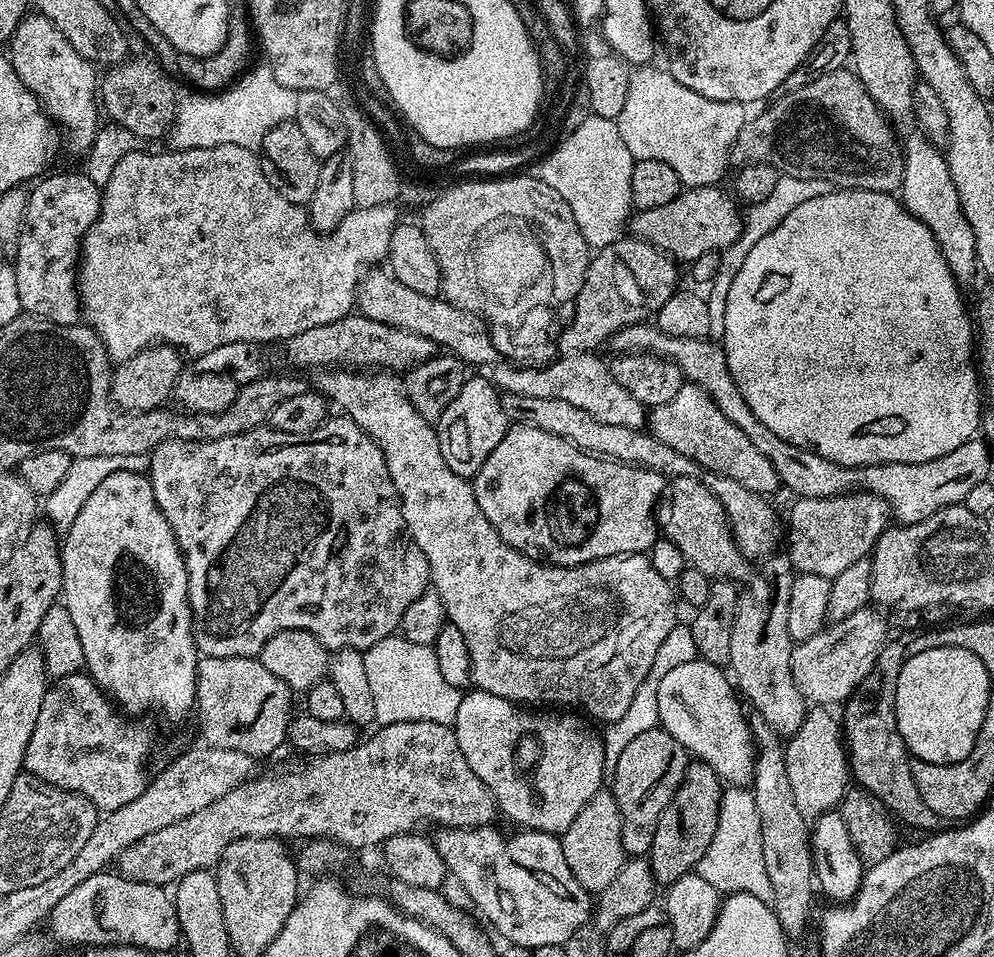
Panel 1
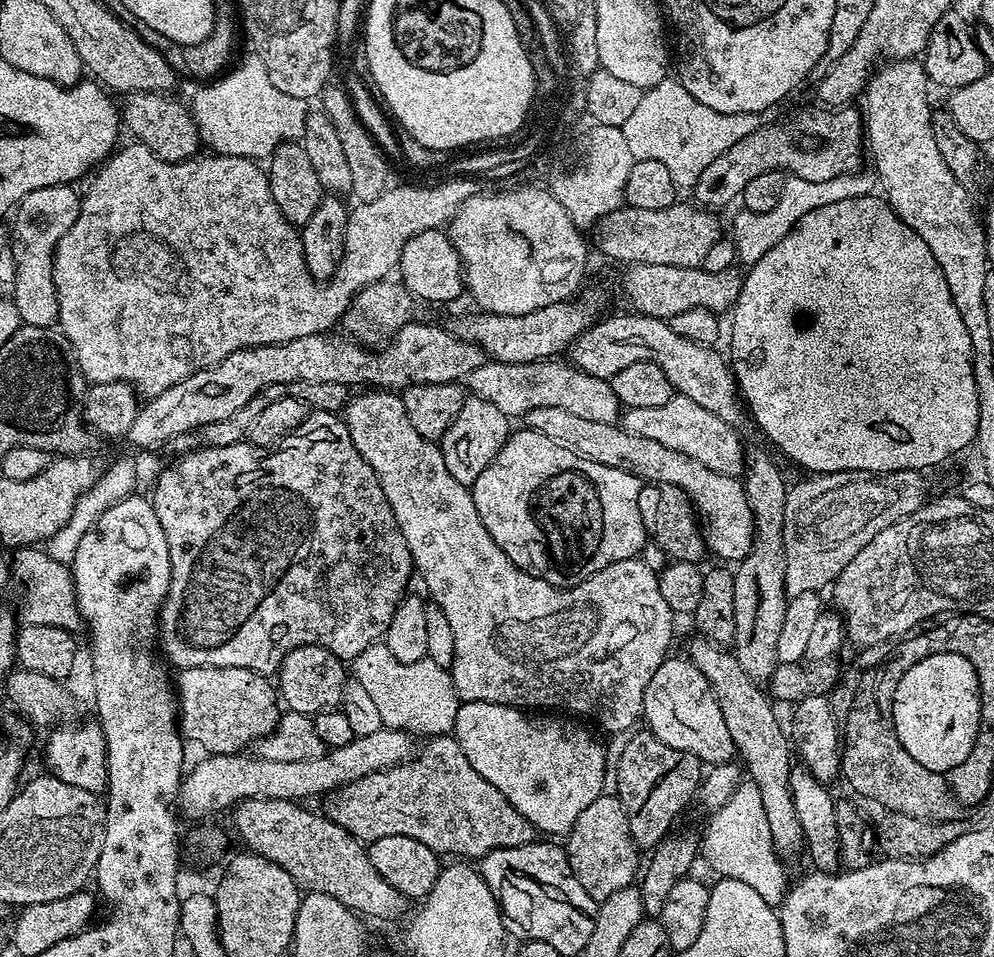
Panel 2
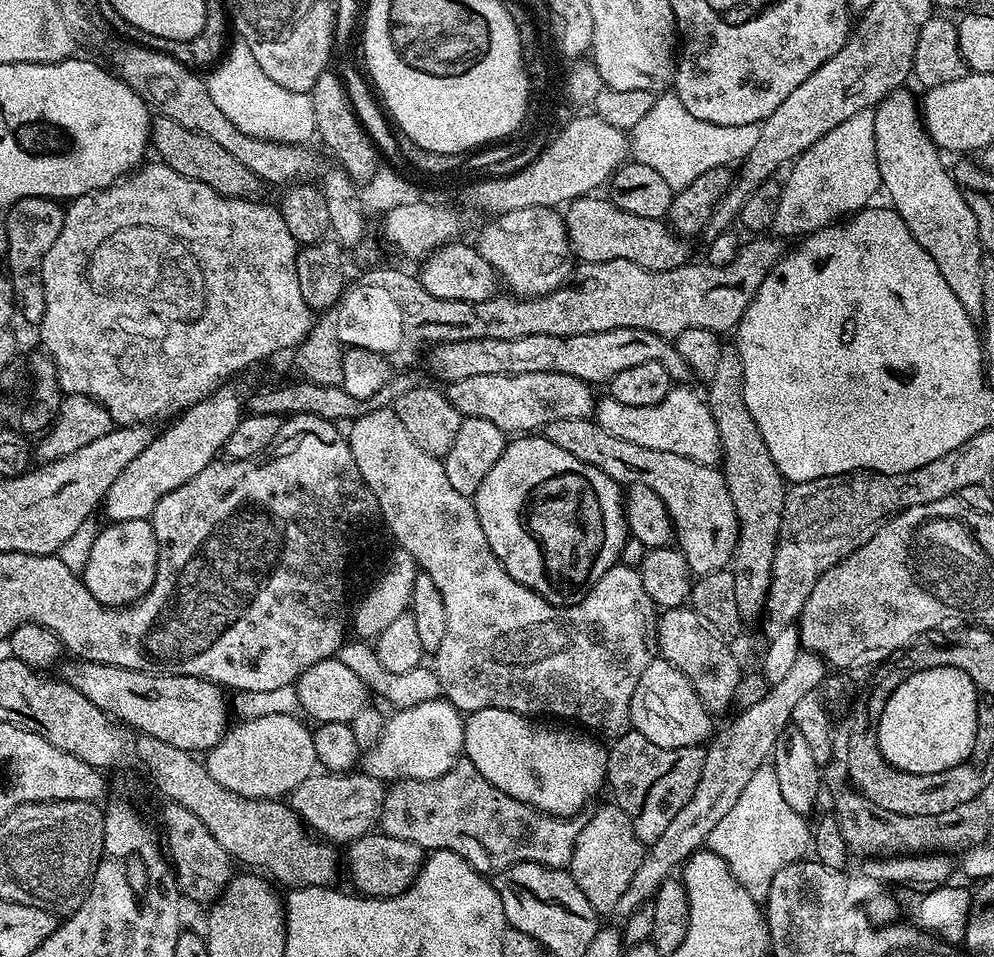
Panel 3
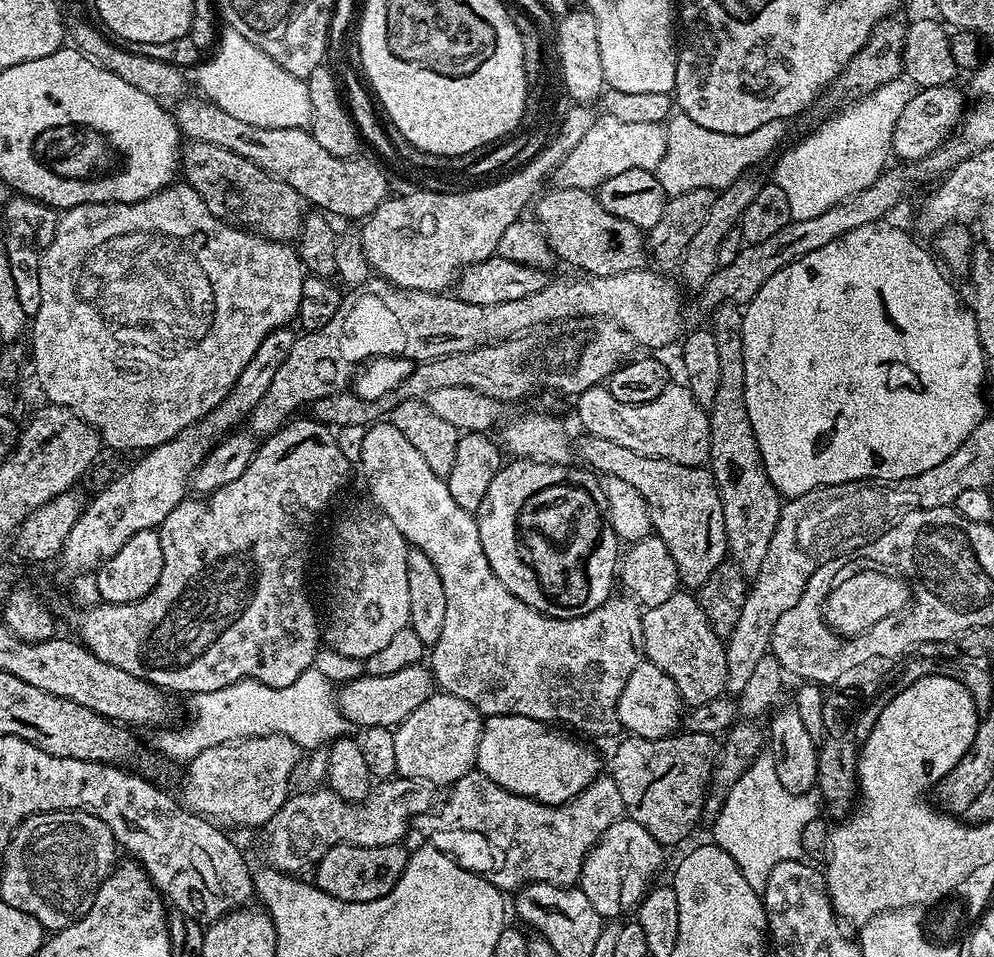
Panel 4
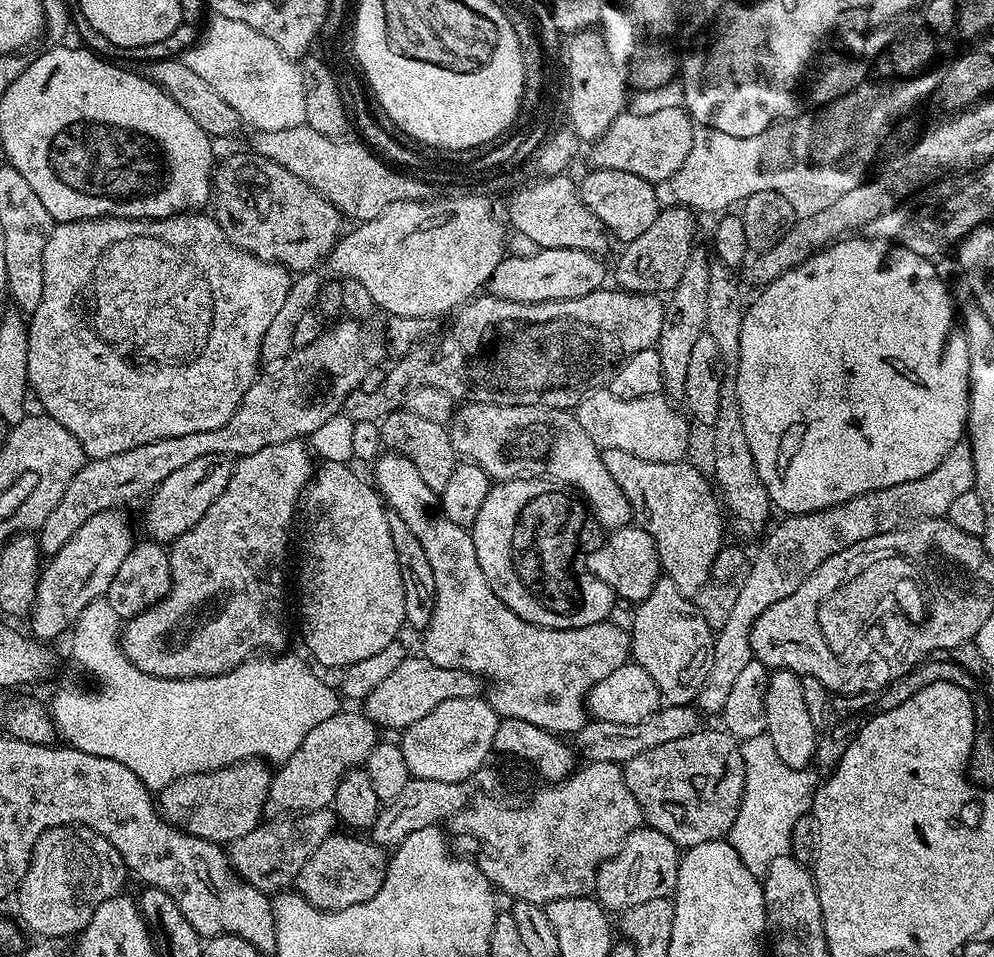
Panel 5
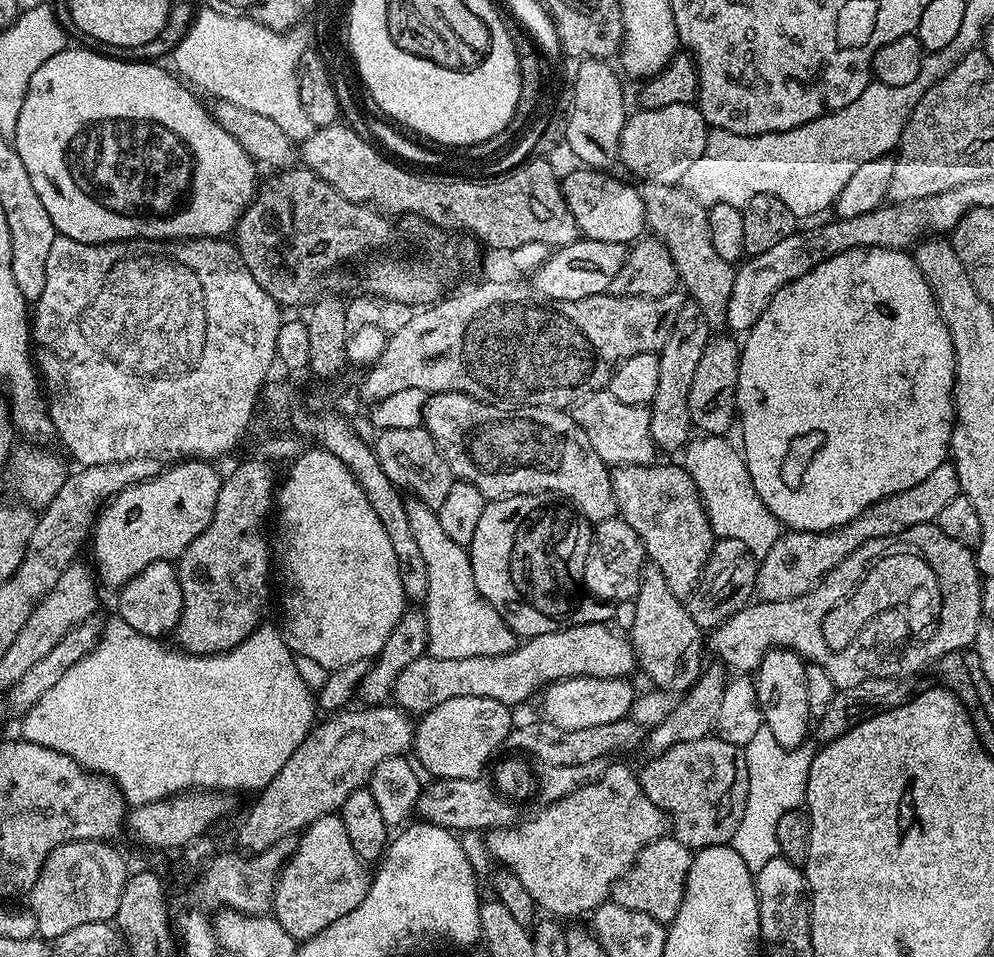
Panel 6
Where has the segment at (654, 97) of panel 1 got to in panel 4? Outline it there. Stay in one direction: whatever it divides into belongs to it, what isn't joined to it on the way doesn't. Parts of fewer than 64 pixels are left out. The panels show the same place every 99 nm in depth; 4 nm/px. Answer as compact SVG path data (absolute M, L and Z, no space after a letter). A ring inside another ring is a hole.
M676 114L667 121L666 154L662 162L654 169L658 182L662 182L665 197L677 196L691 188L719 190L729 186L745 175L763 156L768 156L780 144L784 136L785 125L779 120L766 122L766 126L758 126L758 130L750 130L750 134L718 134L714 130L706 130L706 126L698 126L689 116Z

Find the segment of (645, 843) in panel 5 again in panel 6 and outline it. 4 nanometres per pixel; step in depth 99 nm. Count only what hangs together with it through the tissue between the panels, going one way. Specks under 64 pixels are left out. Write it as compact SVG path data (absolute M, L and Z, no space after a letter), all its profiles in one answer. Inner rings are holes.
M665 834L659 840L650 842L640 851L635 862L618 878L612 888L611 903L638 910L642 914L650 914L650 918L661 922L671 922L682 906L693 855L693 849L678 842L671 834Z

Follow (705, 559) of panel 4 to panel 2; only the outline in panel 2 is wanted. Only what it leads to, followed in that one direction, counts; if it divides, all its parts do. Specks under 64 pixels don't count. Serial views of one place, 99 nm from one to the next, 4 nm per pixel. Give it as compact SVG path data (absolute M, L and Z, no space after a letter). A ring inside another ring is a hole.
M538 406L538 410L524 415L522 424L538 434L546 434L546 438L558 442L558 446L566 446L602 466L626 470L626 474L634 474L642 482L678 486L691 498L693 508L703 521L707 551L720 559L717 561L739 562L750 554L752 539L756 537L754 514L743 483L737 477L718 474L718 470L702 466L698 458L690 458L690 454L682 454L682 450L670 450L670 446L662 446L662 442L654 442L654 438L638 438L638 434L630 434L619 423L593 422L561 410L559 406Z

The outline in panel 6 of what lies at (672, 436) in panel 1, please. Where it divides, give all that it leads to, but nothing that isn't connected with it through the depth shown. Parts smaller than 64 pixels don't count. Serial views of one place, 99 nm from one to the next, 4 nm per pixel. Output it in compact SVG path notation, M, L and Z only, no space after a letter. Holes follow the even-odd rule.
M607 390L591 392L583 400L577 400L570 415L577 426L590 438L590 446L598 453L598 458L609 466L617 464L651 465L657 459L658 449L650 434L650 414L645 405L630 406L618 402L614 394Z

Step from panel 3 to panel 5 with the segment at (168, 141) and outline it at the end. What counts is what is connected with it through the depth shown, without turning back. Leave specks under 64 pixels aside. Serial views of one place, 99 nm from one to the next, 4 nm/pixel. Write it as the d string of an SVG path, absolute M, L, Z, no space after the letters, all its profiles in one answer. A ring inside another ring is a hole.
M251 150L215 165L210 208L231 244L268 264L282 264L292 274L315 269L342 235L340 211L329 200Z

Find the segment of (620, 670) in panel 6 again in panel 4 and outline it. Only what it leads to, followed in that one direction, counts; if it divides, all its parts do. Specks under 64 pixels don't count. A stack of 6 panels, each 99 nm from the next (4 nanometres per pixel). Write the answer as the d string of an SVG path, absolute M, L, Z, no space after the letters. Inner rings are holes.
M423 663L414 666L406 666L406 670L398 670L394 674L382 674L381 676L370 676L361 674L354 680L341 683L338 688L338 703L340 713L346 717L349 725L358 726L357 729L383 728L395 729L426 698L430 698L434 691L434 677Z

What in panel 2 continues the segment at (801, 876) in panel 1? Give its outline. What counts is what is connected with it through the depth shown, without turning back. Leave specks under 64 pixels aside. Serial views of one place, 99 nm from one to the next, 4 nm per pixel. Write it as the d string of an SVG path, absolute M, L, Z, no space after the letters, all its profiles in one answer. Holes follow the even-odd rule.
M699 634L693 637L688 644L687 659L698 666L702 674L706 674L712 693L718 698L722 718L726 718L730 738L735 742L739 759L746 769L747 779L755 782L762 794L762 810L766 810L766 822L770 822L772 845L781 857L788 856L791 852L803 853L806 845L802 822L798 822L794 798L788 785L794 767L794 752L790 747L790 736L785 725L784 728L780 725L780 720L772 709L773 701L766 695L765 689L752 680L750 674L742 670L742 666L738 666L735 651L715 644Z

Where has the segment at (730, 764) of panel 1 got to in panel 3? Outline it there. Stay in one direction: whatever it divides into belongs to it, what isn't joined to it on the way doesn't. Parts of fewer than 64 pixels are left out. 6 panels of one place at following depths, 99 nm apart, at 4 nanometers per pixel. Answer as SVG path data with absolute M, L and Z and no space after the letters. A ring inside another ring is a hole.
M653 658L642 678L638 678L638 686L634 686L634 698L630 702L630 718L635 731L650 738L654 746L663 748L694 748L703 745L714 732L713 713L709 712L702 698L698 698L686 674L663 658Z

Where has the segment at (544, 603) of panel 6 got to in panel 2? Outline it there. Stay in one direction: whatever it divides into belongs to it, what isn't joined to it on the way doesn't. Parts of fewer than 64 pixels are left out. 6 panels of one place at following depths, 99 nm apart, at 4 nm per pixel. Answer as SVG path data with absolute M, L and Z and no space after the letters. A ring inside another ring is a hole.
M521 427L519 431L513 431L509 435L502 450L498 450L498 454L490 462L490 466L486 466L486 470L482 470L482 474L478 474L478 478L470 486L474 506L478 510L478 518L482 518L482 526L490 530L490 538L498 542L506 558L510 558L510 562L514 562L514 566L518 566L523 572L542 578L553 584L555 588L572 588L575 584L581 584L586 578L598 574L598 570L606 570L606 566L614 562L639 557L644 550L644 545L650 540L646 526L642 522L642 510L638 506L642 481L634 474L626 474L626 470L614 470L610 466L602 466L593 460L587 460L585 456L579 456L566 446L558 446L558 442L550 442L546 434L538 434L525 427Z

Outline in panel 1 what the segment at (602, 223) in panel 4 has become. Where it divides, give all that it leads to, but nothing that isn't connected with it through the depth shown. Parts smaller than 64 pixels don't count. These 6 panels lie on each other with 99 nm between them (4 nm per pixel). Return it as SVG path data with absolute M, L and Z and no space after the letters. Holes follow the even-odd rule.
M712 184L696 187L685 187L674 198L674 202L666 202L666 206L633 211L627 221L627 231L677 262L691 262L702 258L702 254L721 252L723 248L733 244L744 230L741 205L734 199L731 191L723 192Z

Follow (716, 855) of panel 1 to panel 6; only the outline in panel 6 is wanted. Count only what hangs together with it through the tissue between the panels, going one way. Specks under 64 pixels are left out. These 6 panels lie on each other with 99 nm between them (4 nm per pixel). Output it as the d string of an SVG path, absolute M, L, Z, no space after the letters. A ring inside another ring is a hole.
M763 727L758 730L758 734L754 734L754 738L750 738L748 744L743 745L743 750L746 754L746 770L750 774L750 786L742 822L738 822L738 830L734 830L730 843L754 874L762 870L770 858L780 855L778 821L782 814L804 804L810 762L815 758L818 748L812 742L799 744L797 748L787 748L778 742L778 738L774 738L774 734L770 734L768 728Z

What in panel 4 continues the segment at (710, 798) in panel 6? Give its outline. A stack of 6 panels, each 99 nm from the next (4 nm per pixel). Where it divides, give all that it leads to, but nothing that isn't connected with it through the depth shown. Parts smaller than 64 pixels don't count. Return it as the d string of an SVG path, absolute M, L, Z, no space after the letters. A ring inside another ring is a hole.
M687 730L657 740L631 734L623 738L612 756L610 775L622 793L627 819L646 826L659 844L671 846L686 839L700 815L706 812L708 784L710 788L718 763L717 741L704 733Z

